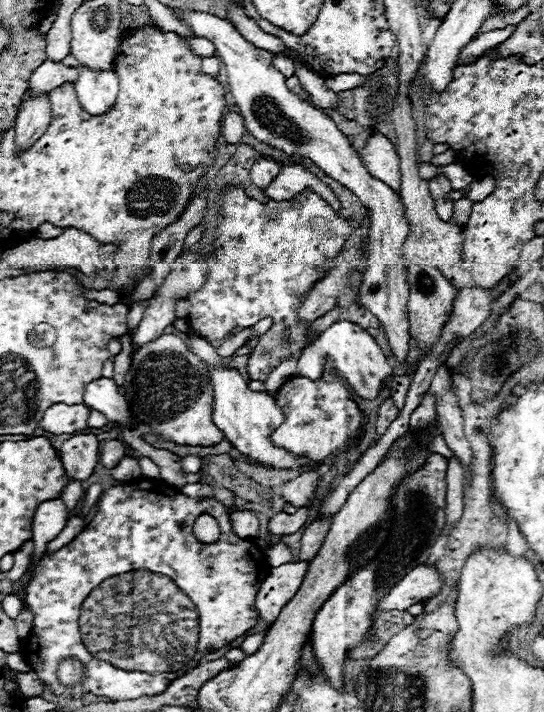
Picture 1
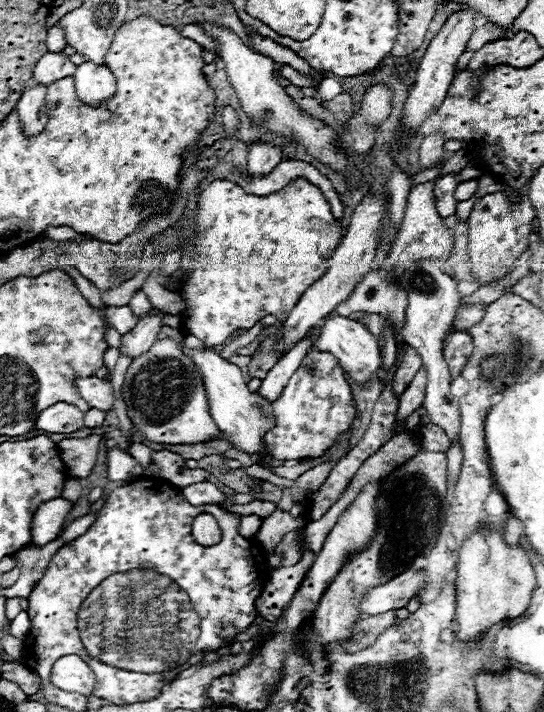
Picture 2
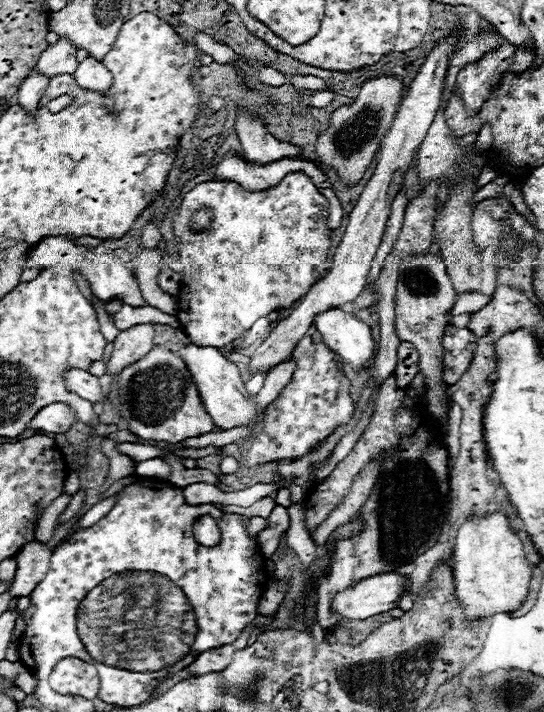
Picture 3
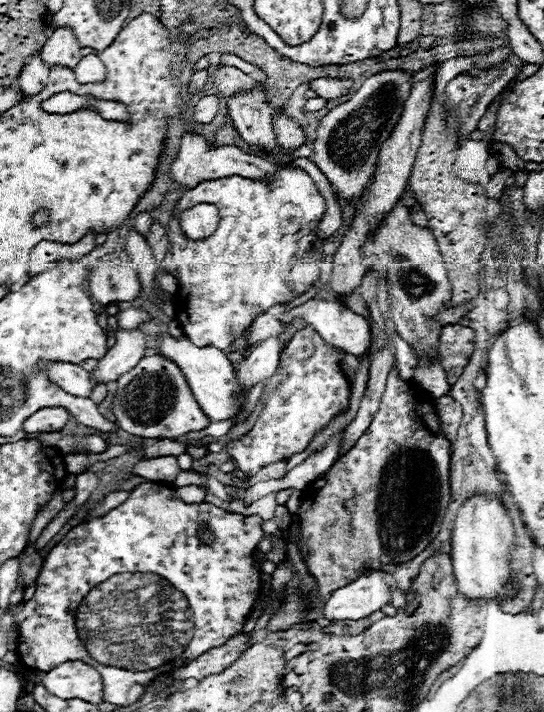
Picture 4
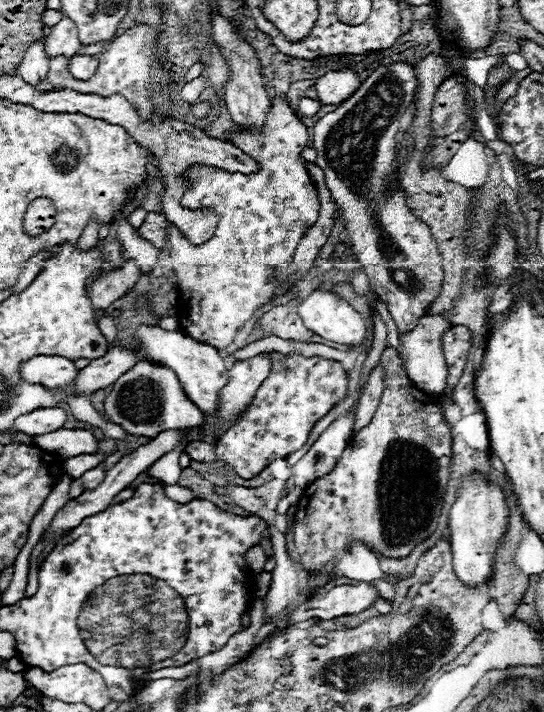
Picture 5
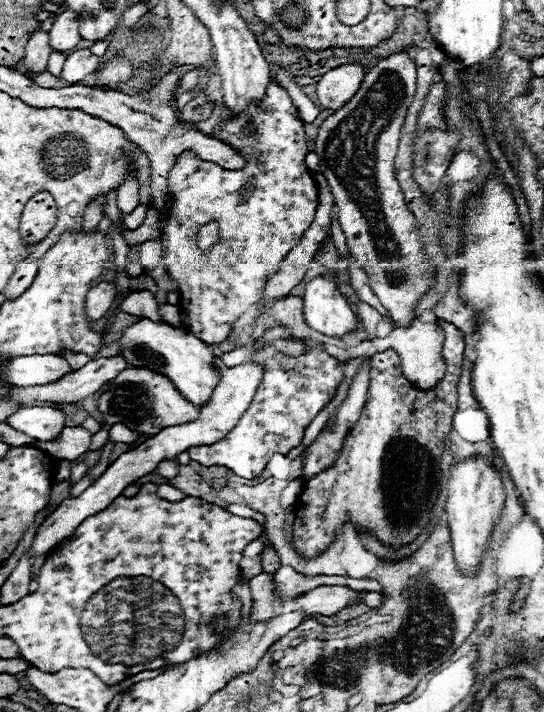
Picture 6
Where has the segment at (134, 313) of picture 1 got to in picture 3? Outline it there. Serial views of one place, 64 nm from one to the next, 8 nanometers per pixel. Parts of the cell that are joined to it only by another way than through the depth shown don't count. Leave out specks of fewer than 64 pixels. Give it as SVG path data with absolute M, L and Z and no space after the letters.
M88 248L88 254L80 262L80 268L82 268L82 276L88 280L92 292L100 300L108 302L112 298L120 298L134 308L146 306L138 282L128 270L124 270L120 264L112 266L112 262L98 262L96 258L98 256L94 256L92 250Z

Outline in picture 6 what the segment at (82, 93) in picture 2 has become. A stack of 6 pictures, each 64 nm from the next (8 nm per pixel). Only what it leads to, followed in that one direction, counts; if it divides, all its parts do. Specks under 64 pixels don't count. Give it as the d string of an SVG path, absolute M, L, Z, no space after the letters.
M88 48L84 50L76 50L72 52L66 62L64 62L64 70L62 70L62 78L70 84L76 84L76 82L82 82L84 78L92 76L96 72L100 64L100 58L90 54Z

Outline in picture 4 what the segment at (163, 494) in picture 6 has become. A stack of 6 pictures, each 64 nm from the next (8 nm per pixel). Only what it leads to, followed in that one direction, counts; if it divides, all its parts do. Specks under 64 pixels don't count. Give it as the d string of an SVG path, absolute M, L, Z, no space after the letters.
M194 484L182 486L182 488L174 488L174 490L180 496L180 500L186 502L186 504L200 504L206 498L206 490L202 490L200 486L194 486Z

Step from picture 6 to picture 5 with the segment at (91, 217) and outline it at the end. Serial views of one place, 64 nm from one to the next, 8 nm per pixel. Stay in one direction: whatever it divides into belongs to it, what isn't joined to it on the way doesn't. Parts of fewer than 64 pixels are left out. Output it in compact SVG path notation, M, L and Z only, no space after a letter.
M90 220L88 222L88 226L84 228L84 232L82 232L82 236L80 236L80 240L78 240L78 248L80 250L86 250L86 248L94 248L96 244L98 244L98 222L96 220Z

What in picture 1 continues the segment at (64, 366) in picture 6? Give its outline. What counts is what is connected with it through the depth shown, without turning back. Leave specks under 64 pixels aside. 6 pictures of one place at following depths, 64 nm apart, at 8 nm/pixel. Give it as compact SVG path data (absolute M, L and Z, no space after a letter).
M98 378L90 382L84 390L84 402L92 410L102 412L110 422L116 422L126 428L130 428L132 424L138 424L138 420L130 412L128 400L120 394L112 378Z

